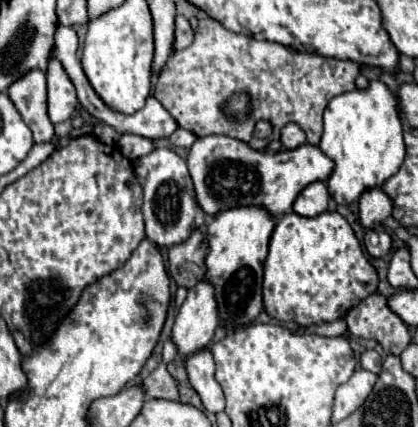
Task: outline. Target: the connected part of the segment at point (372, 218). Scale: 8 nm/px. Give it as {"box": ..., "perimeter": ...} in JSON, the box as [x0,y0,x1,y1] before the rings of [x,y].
{"box":[359,189,391,229],"perimeter":[[[369,189],[359,199],[359,223],[365,229],[379,225],[391,215],[391,199],[381,189]]]}

